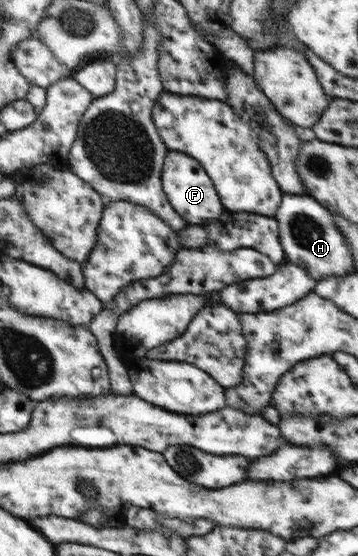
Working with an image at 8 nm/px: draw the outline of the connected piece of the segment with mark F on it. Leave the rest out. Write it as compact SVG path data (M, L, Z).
M170 151L166 158L163 182L176 211L181 213L190 224L204 226L206 222L213 219L229 217L228 209L222 201L213 176L206 171L205 164L193 156L187 155L185 152Z

